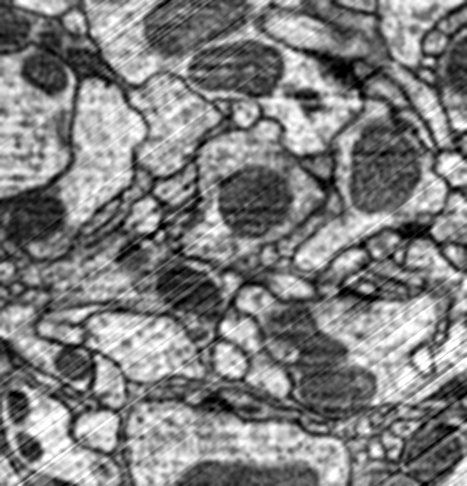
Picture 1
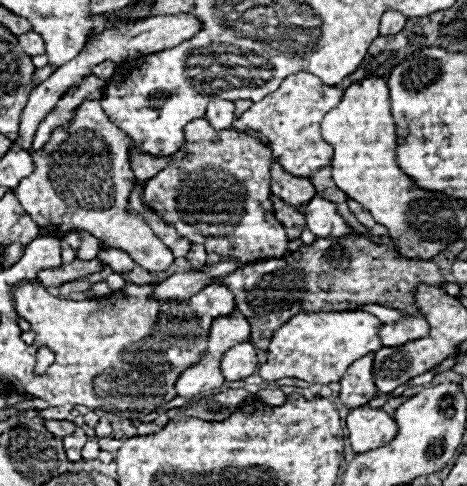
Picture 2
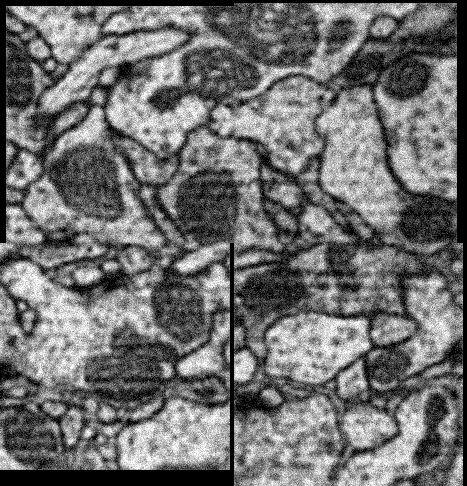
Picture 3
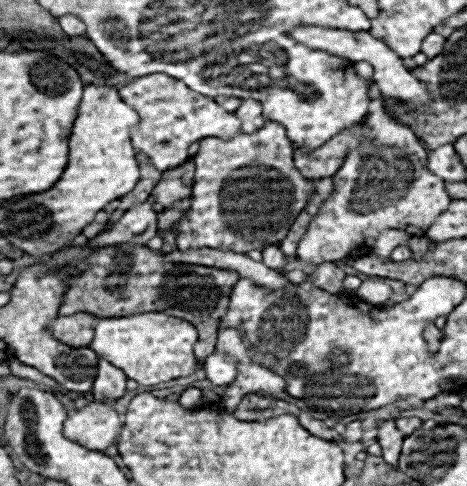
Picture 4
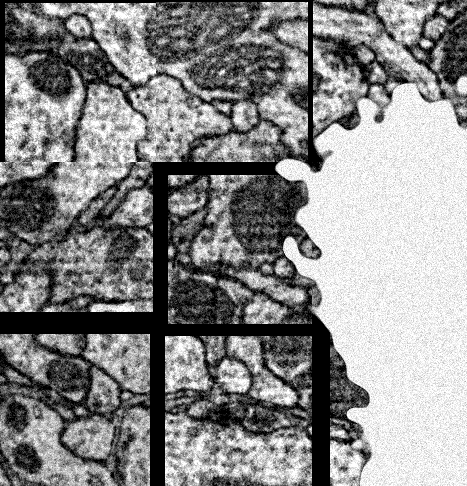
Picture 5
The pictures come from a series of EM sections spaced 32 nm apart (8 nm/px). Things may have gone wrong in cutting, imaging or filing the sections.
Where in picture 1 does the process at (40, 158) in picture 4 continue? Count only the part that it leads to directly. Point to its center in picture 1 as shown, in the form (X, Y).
(3, 120)

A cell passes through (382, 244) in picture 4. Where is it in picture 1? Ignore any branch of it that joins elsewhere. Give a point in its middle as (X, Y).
(375, 251)

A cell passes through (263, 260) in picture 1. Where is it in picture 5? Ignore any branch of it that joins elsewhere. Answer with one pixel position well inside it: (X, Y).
(282, 269)

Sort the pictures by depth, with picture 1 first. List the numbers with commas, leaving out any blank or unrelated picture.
1, 2, 5, 3, 4

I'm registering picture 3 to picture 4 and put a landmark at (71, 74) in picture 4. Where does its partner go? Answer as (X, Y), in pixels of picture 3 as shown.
(384, 77)

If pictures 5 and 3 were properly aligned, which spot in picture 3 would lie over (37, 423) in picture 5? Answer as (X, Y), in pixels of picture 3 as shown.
(419, 413)

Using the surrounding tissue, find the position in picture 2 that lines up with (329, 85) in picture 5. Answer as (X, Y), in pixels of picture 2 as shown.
(139, 101)

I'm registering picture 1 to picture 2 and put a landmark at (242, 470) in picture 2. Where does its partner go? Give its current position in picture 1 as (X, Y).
(224, 470)

